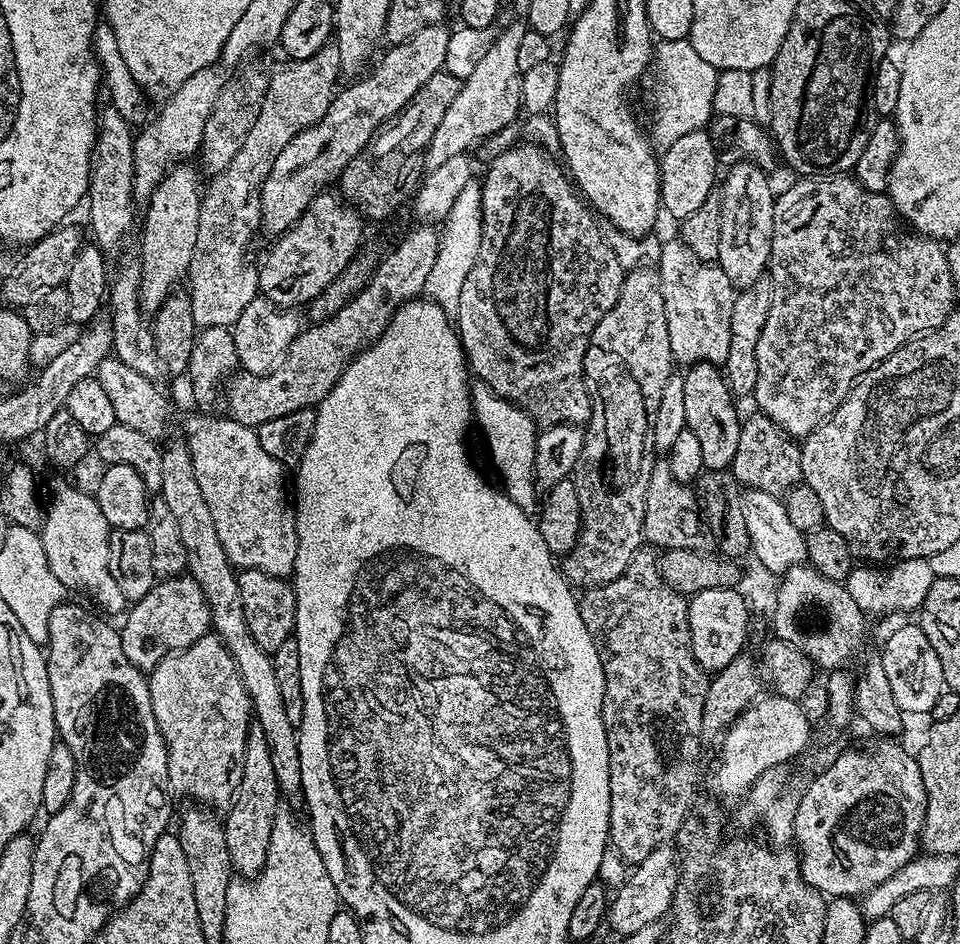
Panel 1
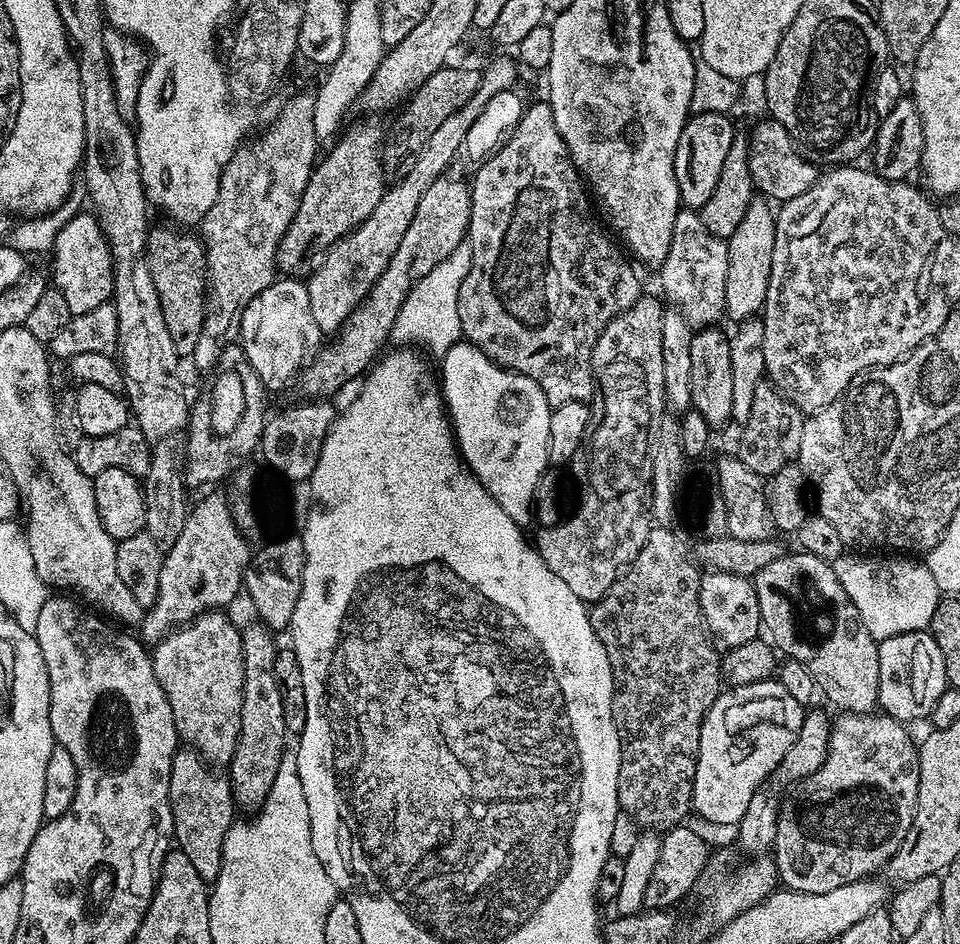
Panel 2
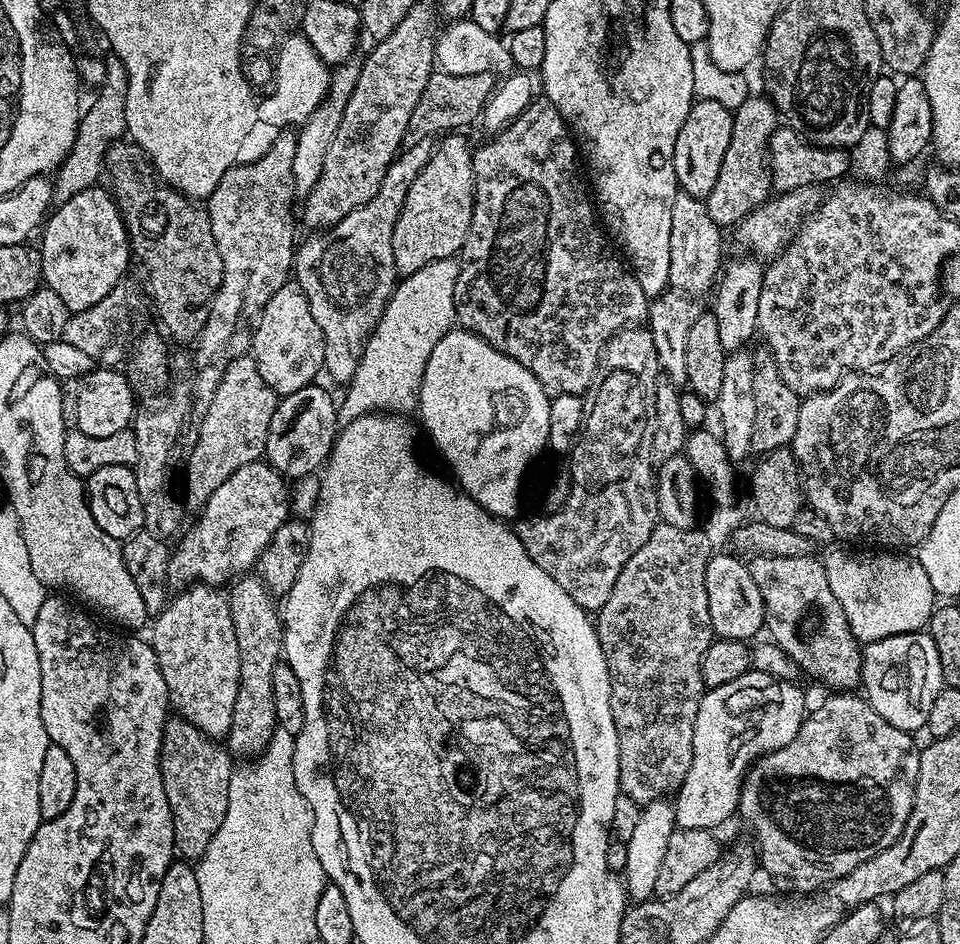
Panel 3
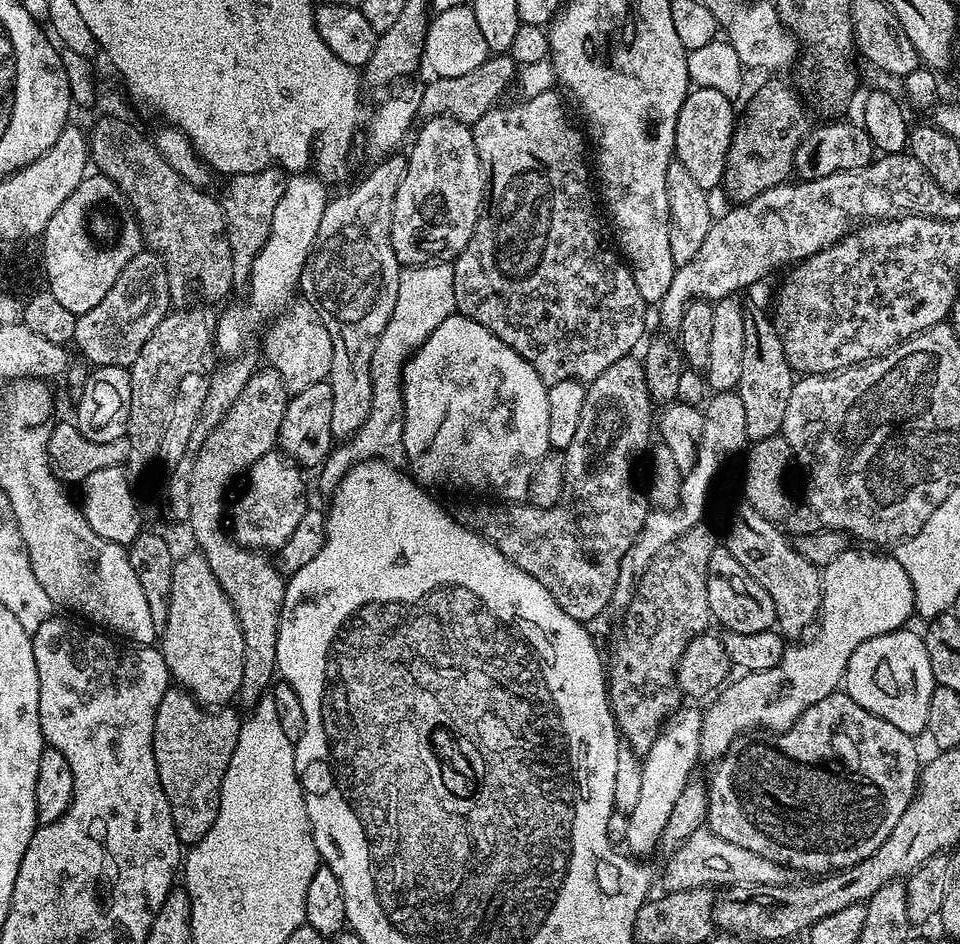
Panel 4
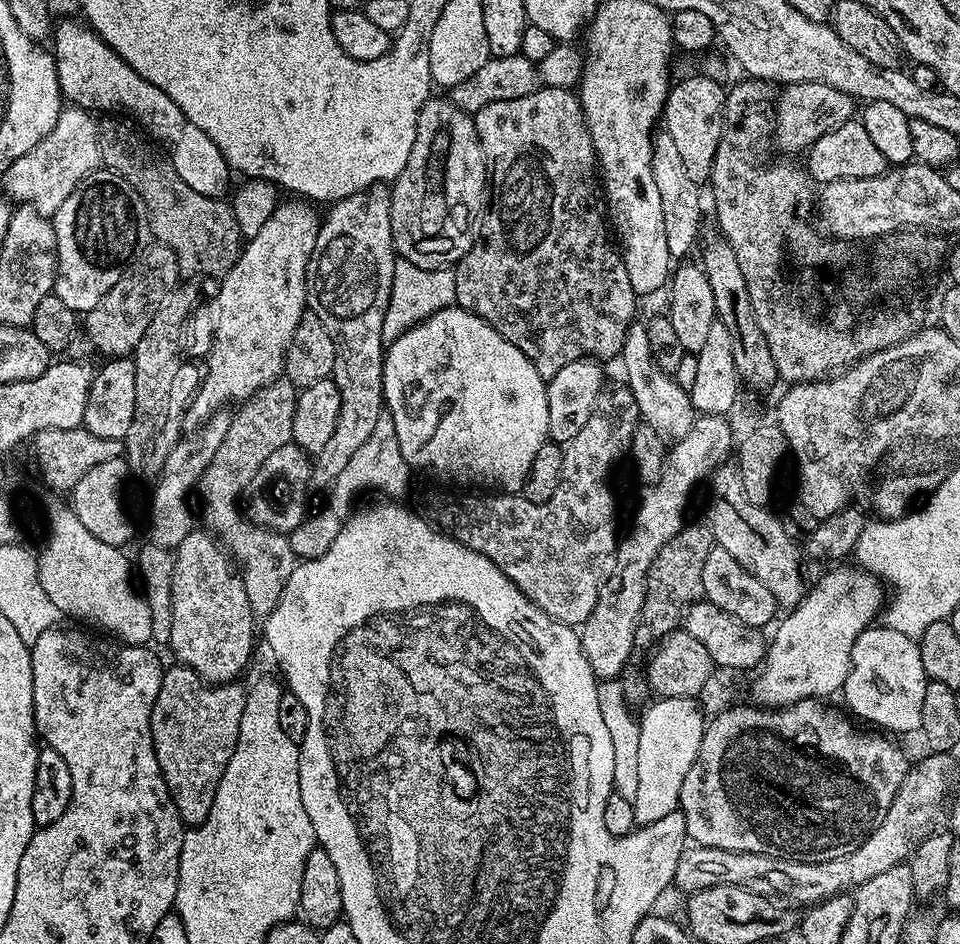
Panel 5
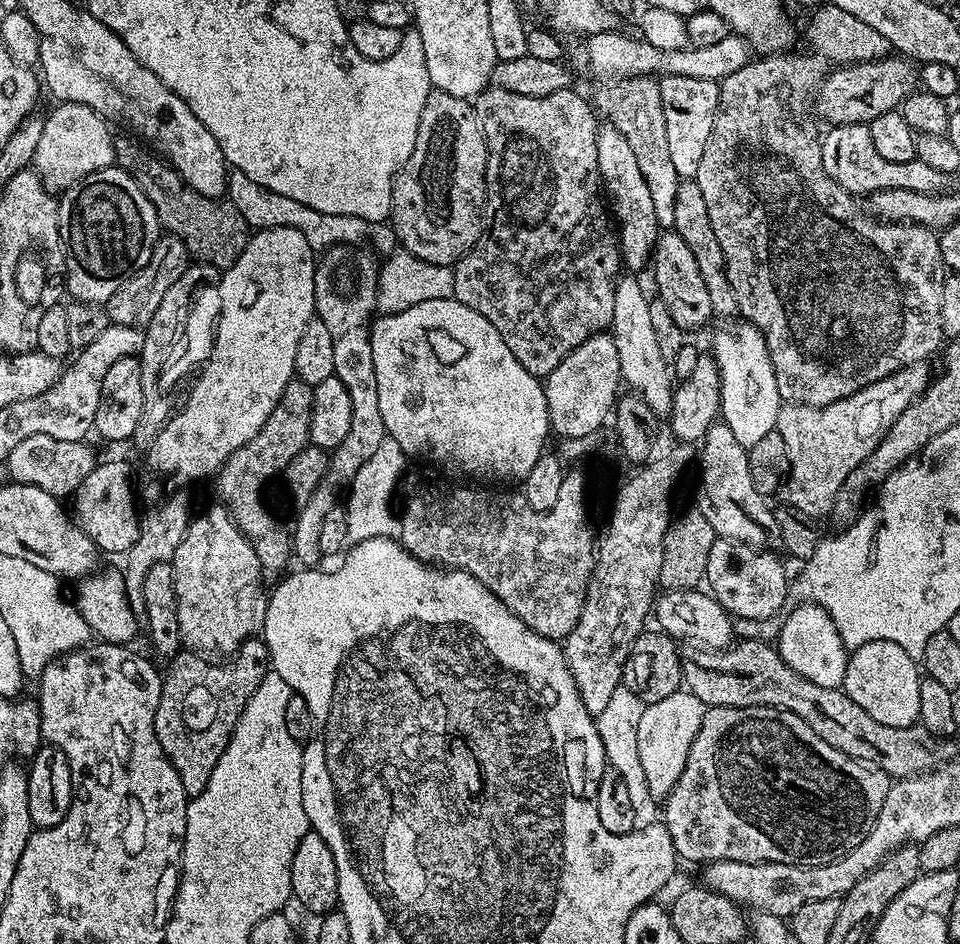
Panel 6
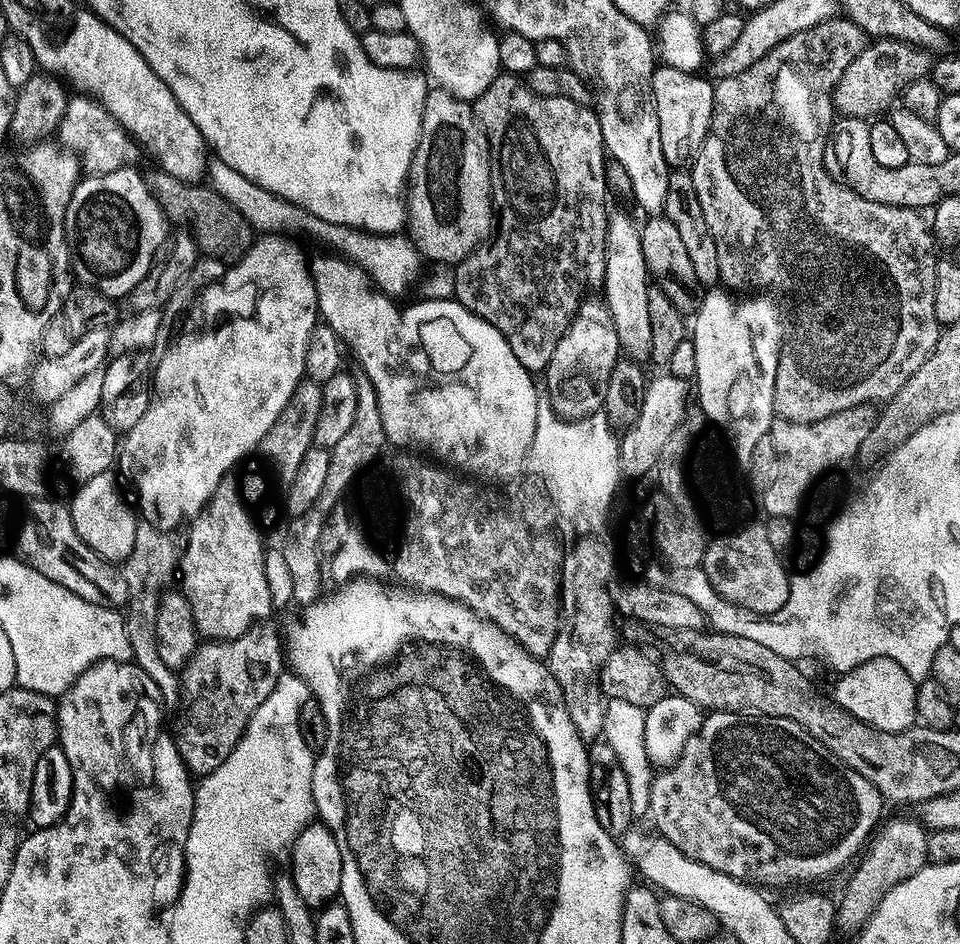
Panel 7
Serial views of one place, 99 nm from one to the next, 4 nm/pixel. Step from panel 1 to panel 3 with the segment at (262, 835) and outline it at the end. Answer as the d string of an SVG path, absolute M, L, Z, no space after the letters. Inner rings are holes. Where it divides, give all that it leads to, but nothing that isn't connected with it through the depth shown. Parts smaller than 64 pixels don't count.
M244 574L231 581L226 599L232 611L234 634L238 638L240 667L234 722L230 724L226 747L233 757L256 758L277 732L273 675L274 666L278 666L284 651L284 622L277 601L255 574Z

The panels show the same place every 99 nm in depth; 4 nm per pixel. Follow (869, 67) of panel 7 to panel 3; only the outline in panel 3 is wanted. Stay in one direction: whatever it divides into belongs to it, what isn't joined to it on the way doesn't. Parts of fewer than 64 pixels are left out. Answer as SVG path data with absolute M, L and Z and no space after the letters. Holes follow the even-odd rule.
M749 95L742 106L734 110L730 146L726 146L726 158L718 170L714 190L703 197L710 218L721 230L735 229L754 209L761 207L773 191L772 176L768 173L768 143L778 127L778 113L767 95Z

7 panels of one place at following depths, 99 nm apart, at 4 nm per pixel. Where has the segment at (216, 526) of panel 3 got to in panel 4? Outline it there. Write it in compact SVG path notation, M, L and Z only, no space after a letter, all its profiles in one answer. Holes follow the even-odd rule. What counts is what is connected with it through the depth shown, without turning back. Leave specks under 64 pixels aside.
M279 450L262 454L246 473L248 485L232 512L231 535L243 548L278 550L298 526L302 514L310 507L310 496L304 493L304 476L299 464Z

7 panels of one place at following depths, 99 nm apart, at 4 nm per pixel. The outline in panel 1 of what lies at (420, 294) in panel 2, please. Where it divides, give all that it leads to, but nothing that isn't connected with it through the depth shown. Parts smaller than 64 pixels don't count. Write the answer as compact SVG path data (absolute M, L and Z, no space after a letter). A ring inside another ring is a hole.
M471 182L458 194L454 206L450 206L448 219L442 224L440 249L434 262L434 270L430 270L430 278L426 278L424 292L446 310L456 309L458 294L462 294L462 282L466 282L466 274L470 274L470 270L474 270L474 262L478 262L484 230L481 189L479 183Z

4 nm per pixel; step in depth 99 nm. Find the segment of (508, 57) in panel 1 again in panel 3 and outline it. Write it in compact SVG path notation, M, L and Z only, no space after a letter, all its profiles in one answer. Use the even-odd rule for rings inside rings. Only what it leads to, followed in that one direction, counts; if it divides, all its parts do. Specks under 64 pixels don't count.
M427 143L408 146L397 155L392 165L386 170L386 178L378 186L378 194L370 198L358 210L350 210L342 222L327 229L313 244L297 251L294 256L294 280L302 286L306 298L310 302L310 314L314 314L314 322L322 326L324 335L324 367L323 371L334 383L346 386L354 378L354 370L358 370L358 362L362 358L364 344L369 334L376 328L382 318L384 307L392 296L392 289L398 283L398 273L394 262L394 226L398 222L398 214L406 202L408 188L418 178L422 166L432 157L432 148Z

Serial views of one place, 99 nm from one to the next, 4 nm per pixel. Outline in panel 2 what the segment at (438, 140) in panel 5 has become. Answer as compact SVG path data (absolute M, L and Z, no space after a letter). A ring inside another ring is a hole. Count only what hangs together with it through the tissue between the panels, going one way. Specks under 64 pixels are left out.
M456 174L439 176L422 194L418 208L414 210L414 218L411 219L398 250L394 250L394 258L390 258L390 266L386 266L382 278L378 278L378 282L370 290L368 299L357 306L354 314L350 314L350 318L333 339L337 340L333 344L325 343L301 371L298 385L305 392L305 397L332 398L347 380L352 380L355 376L363 377L381 353L380 346L389 341L394 318L398 316L402 302L406 302L406 294L410 294L412 287L426 278L426 274L430 274L434 266L450 258L450 254L454 254L454 250L465 243L472 194L469 185L465 181L463 184L459 179L463 180Z

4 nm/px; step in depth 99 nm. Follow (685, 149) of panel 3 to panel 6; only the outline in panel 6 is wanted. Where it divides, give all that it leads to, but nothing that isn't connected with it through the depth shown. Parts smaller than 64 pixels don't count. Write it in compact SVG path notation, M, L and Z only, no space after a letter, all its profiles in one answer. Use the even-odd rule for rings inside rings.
M678 76L659 77L658 83L662 98L662 114L666 114L666 139L670 146L674 170L682 178L695 178L698 174L698 165L702 163L702 154L706 150L706 142L710 142L710 134L714 130L716 112L720 109L719 83L715 80Z

